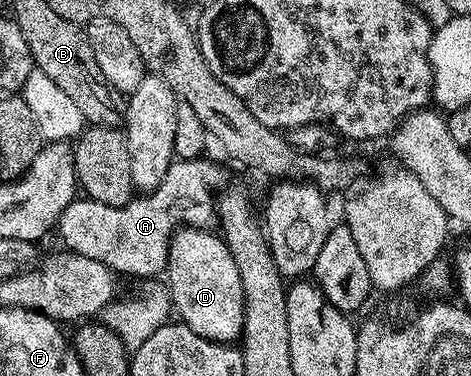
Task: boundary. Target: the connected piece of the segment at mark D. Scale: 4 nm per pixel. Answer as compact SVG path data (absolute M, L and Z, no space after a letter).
M179 228L173 231L168 259L168 293L173 313L183 326L192 328L196 336L234 344L242 336L242 313L246 303L244 288L240 284L240 268L236 268L236 260L232 260L232 252L228 252L221 237L210 232L206 228Z

